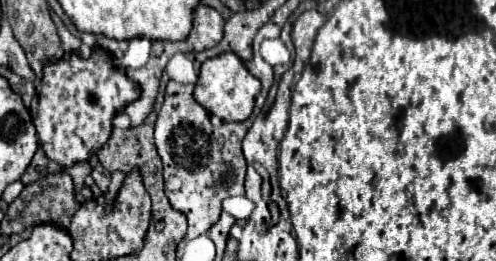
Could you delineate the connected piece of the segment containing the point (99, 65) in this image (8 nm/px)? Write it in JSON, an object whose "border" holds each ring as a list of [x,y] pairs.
{"border":[[[102,49],[94,51],[90,59],[84,59],[80,55],[70,55],[70,57],[62,57],[58,63],[46,65],[42,89],[38,93],[38,117],[34,119],[44,153],[62,167],[78,161],[86,161],[110,137],[112,117],[134,99],[138,99],[138,85],[130,81],[124,71],[114,67],[112,57]]]}

